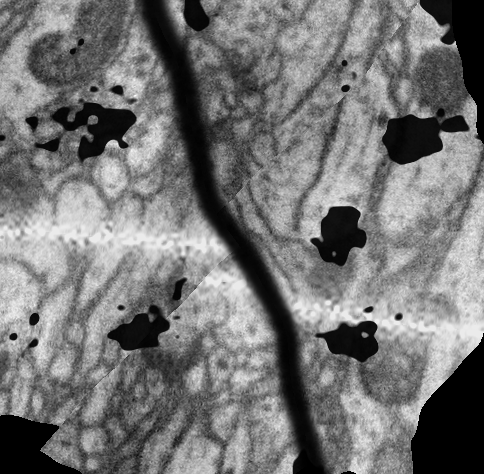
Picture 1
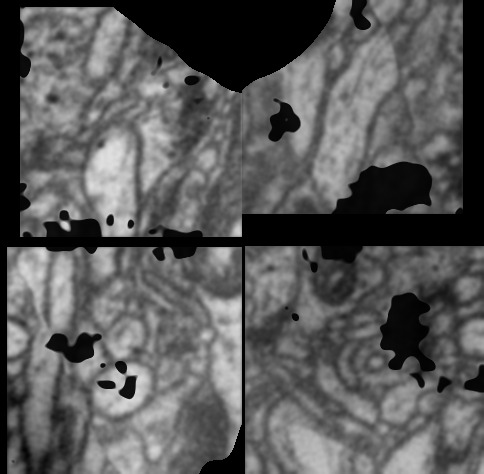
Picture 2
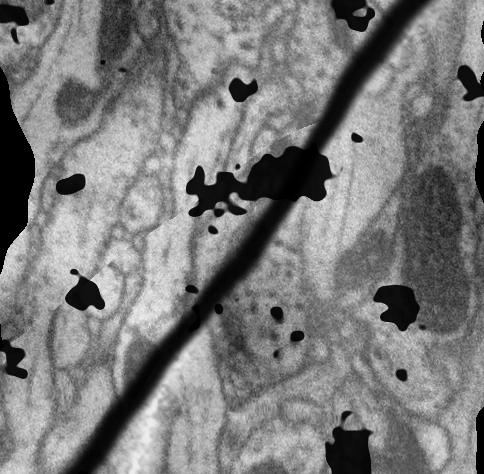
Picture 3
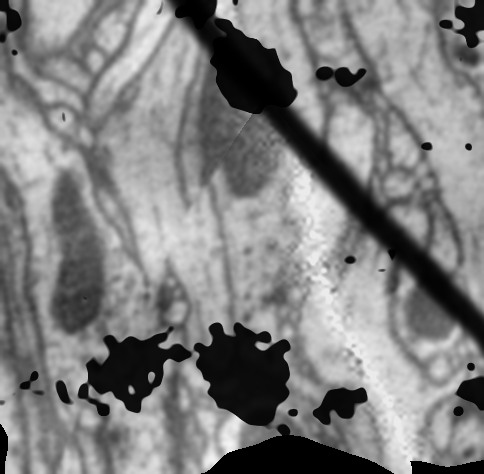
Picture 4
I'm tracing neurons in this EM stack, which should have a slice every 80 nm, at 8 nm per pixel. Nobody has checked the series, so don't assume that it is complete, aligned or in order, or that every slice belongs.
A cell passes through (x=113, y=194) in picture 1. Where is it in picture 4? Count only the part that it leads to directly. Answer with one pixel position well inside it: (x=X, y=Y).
(x=404, y=150)

